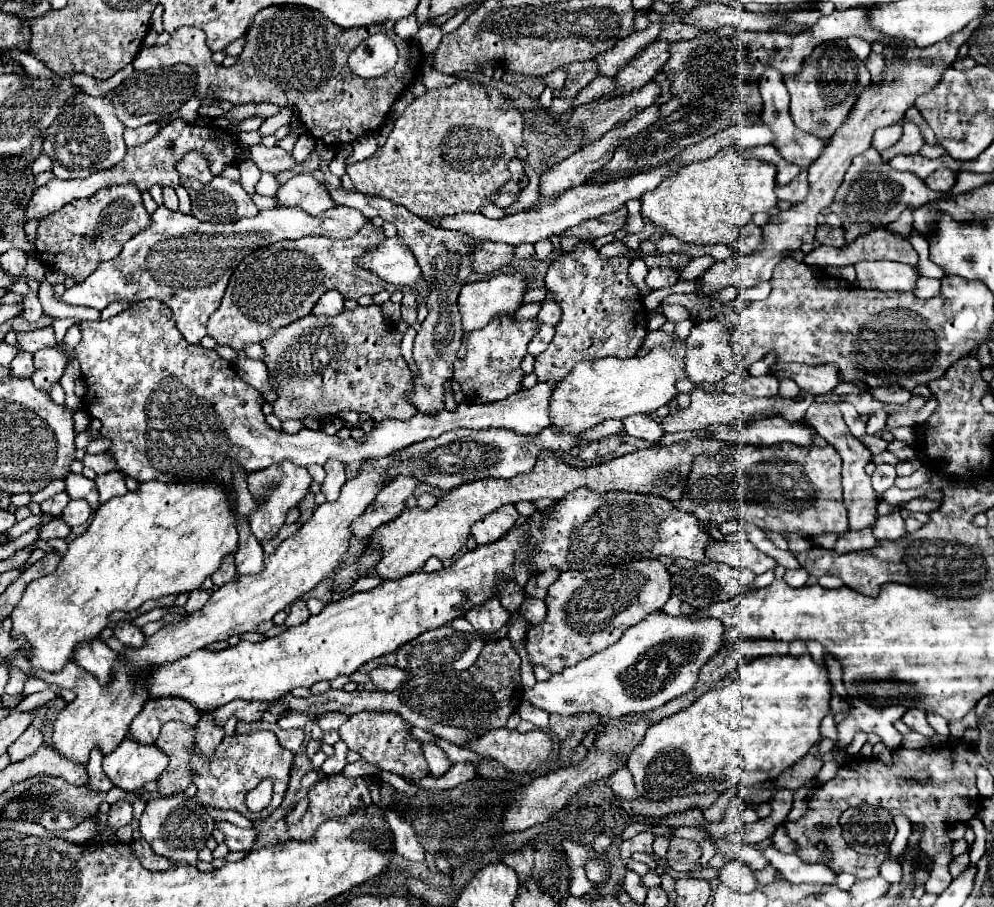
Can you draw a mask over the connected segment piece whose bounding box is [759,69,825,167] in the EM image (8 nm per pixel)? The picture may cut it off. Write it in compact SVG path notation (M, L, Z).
M767 69L763 79L761 79L761 83L759 83L759 91L761 91L761 97L763 97L763 123L773 131L771 145L789 163L801 163L801 167L809 167L823 153L825 143L819 141L817 137L811 137L809 133L797 129L795 123L791 121L791 115L789 115L789 93L785 89L785 83L783 83L781 75L777 75L775 71Z

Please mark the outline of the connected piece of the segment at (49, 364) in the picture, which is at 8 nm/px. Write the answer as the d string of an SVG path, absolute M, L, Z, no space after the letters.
M45 347L39 349L33 357L35 357L35 371L31 375L31 381L37 385L37 389L49 391L49 387L61 379L69 363L69 353L65 349Z

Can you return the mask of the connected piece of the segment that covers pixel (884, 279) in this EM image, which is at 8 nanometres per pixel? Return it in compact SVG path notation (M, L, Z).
M859 261L853 265L857 271L857 283L861 289L899 291L913 293L919 279L915 267L895 261Z

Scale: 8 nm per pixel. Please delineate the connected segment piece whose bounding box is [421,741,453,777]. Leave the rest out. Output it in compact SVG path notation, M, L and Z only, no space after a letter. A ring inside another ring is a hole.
M431 741L431 743L423 743L421 749L423 749L423 757L425 757L425 761L427 761L429 771L431 771L433 777L445 775L445 773L449 771L449 767L453 765L453 763L449 761L449 757L447 757L433 741Z

